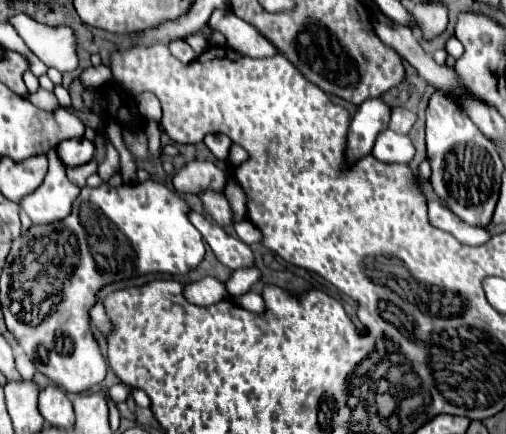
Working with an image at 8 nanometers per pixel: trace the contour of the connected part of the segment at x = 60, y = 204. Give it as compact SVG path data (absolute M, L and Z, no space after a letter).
M55 148L49 152L49 172L43 184L21 200L21 208L27 212L33 224L51 224L63 220L71 212L73 200L79 196L79 188L65 176L65 166L59 162Z

